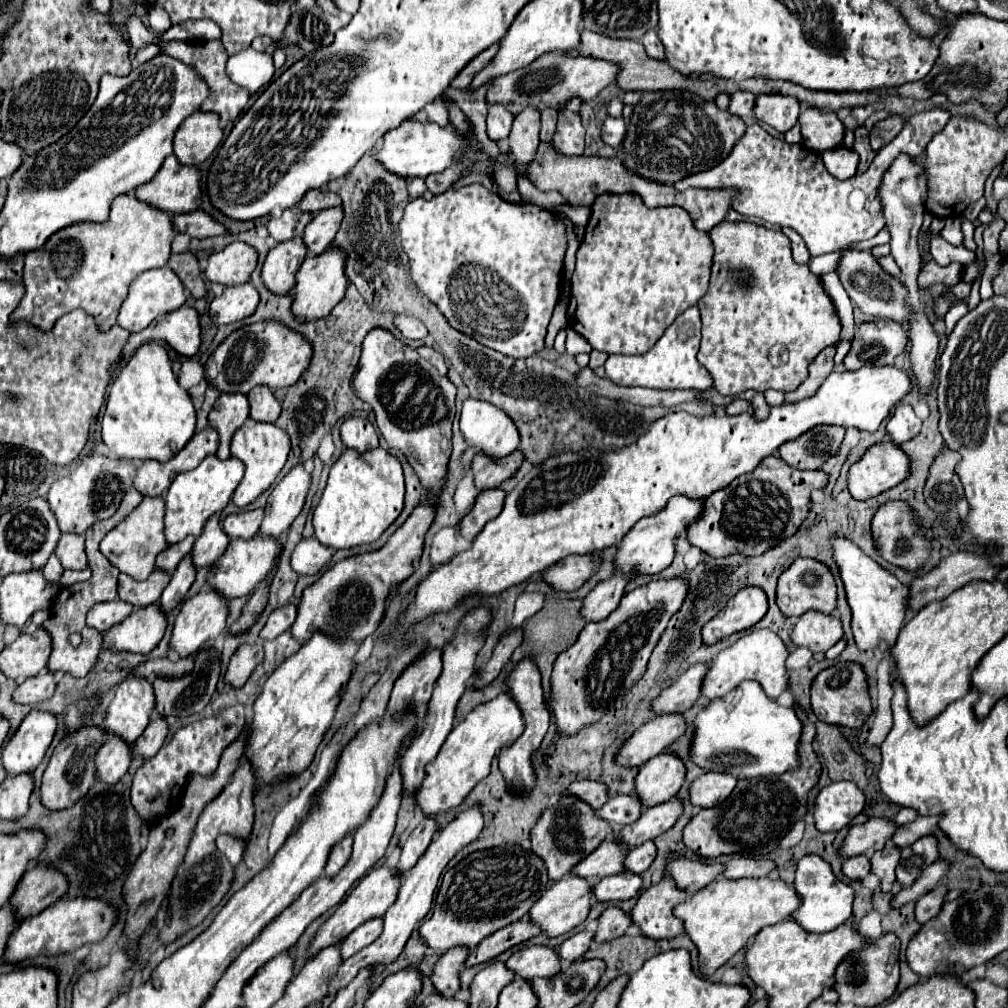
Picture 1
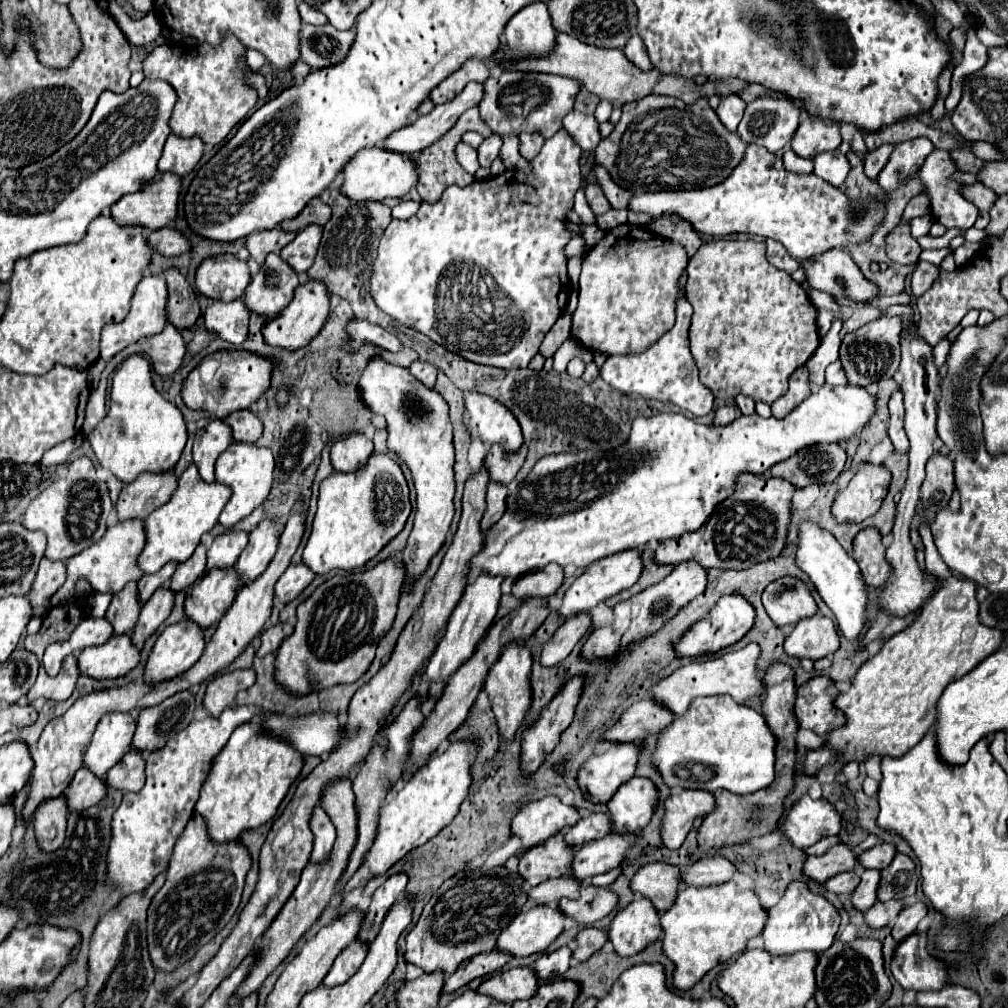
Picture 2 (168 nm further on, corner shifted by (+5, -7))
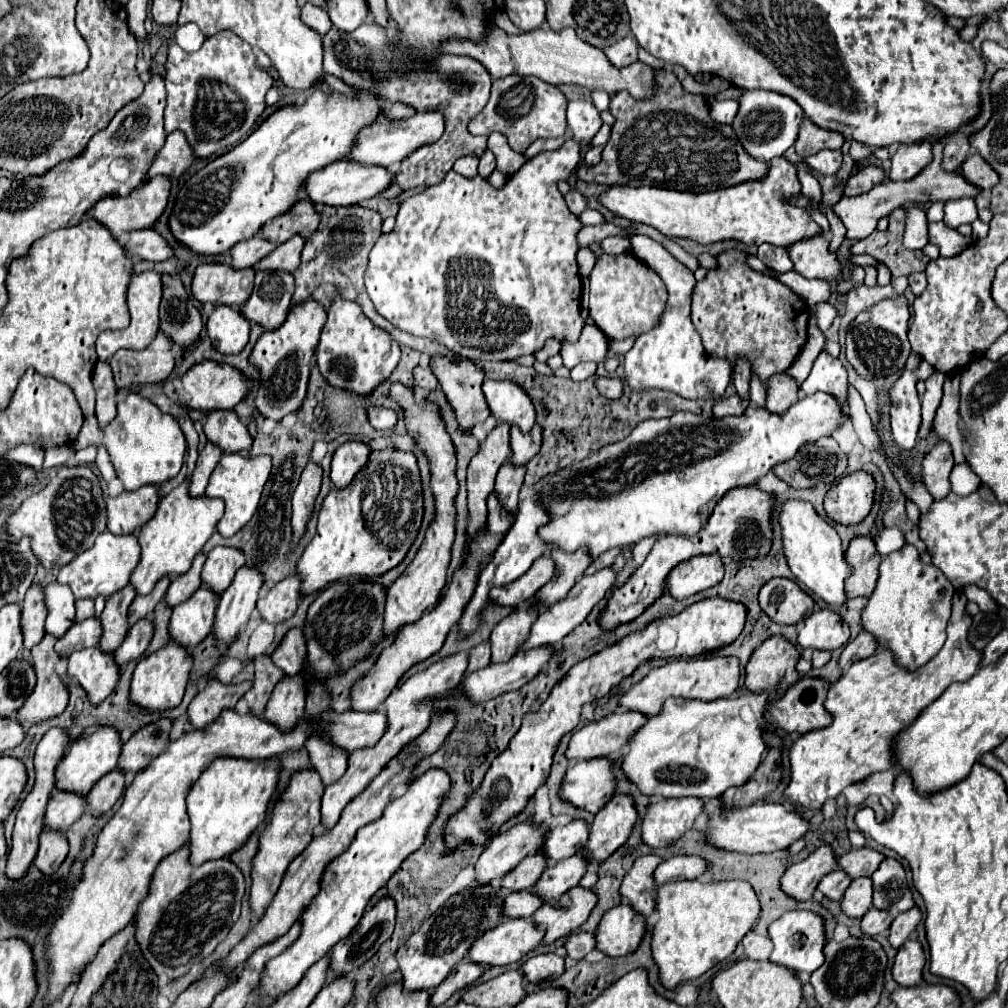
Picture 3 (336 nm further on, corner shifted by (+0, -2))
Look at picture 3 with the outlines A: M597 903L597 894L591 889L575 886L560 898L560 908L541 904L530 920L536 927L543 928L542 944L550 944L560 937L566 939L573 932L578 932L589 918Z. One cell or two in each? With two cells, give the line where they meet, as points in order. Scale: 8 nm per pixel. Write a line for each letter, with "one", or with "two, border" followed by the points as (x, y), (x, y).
A: one

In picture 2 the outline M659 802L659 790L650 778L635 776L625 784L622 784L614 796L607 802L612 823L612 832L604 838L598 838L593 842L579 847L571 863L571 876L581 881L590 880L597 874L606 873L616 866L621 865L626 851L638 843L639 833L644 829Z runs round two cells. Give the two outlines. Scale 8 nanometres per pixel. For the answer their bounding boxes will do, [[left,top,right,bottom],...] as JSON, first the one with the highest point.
[[607,776,659,836],[571,830,641,881]]

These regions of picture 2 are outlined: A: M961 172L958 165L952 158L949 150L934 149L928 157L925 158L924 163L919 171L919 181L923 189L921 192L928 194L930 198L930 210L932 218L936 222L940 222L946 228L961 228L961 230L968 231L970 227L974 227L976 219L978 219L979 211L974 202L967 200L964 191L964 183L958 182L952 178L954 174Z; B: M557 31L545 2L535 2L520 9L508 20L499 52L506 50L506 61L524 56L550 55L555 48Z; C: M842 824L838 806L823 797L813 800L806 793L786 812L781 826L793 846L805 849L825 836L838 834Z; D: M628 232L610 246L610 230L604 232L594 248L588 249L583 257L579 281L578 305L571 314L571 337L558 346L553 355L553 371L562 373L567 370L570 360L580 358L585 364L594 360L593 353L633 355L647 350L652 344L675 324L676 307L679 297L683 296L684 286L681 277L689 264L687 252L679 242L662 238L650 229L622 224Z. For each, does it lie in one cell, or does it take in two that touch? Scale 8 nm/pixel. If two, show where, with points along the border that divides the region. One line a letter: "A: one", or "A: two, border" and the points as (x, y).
A: one
B: one
C: one
D: two, border (570, 337), (582, 346), (593, 352)

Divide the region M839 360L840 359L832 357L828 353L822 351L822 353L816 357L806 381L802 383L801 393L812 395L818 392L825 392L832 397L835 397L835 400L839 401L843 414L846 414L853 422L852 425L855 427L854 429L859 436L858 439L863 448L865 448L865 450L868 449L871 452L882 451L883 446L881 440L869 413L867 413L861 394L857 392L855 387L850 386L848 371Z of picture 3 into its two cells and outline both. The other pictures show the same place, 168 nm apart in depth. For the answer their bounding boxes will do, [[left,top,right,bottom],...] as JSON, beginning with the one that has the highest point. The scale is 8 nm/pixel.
[[801,352,848,414],[847,386,883,452]]

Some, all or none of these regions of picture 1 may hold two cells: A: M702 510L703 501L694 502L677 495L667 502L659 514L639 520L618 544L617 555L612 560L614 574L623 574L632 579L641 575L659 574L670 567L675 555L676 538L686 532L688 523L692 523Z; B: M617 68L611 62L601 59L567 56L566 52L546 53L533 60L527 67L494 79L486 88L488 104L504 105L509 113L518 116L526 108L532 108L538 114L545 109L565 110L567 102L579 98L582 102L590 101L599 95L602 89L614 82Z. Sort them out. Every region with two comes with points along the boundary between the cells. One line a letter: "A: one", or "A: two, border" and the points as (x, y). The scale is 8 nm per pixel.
A: one
B: one

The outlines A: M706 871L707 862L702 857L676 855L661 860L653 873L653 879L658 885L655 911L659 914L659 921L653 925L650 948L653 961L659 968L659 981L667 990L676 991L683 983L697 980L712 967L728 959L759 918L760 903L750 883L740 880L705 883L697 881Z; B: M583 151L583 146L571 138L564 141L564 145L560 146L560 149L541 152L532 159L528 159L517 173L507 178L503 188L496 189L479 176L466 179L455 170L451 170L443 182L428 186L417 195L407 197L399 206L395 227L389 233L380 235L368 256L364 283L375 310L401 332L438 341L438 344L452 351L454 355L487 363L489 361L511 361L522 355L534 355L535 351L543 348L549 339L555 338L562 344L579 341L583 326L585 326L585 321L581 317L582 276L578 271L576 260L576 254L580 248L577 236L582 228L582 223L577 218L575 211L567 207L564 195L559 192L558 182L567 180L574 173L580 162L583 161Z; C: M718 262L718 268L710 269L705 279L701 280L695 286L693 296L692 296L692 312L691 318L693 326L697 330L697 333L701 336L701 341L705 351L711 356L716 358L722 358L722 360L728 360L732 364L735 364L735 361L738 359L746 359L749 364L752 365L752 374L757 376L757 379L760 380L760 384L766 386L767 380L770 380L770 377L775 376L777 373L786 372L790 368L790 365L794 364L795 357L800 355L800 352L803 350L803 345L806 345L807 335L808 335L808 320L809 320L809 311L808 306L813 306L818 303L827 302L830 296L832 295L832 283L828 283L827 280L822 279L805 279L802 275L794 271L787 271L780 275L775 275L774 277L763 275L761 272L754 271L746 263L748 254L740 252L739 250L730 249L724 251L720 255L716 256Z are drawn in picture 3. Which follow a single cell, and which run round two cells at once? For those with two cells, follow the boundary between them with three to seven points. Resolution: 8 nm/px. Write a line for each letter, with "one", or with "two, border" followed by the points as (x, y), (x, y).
A: two, border (696, 880), (675, 879), (658, 885)
B: one
C: two, border (775, 279), (788, 286), (808, 305)

